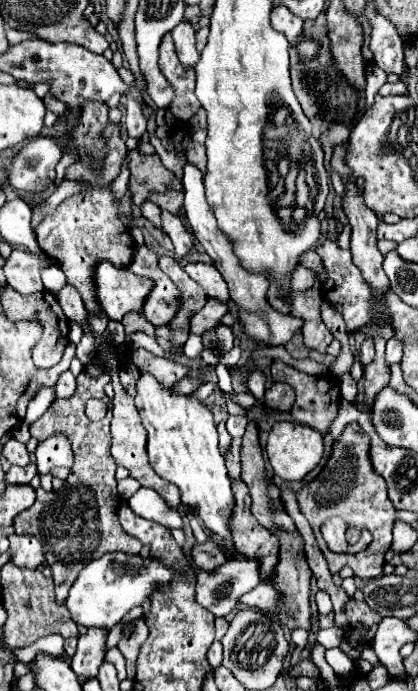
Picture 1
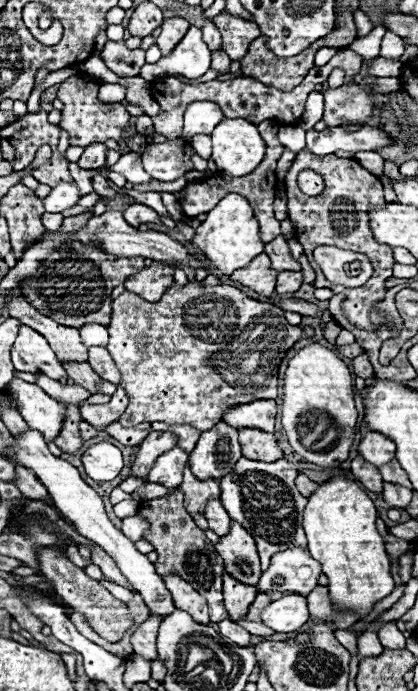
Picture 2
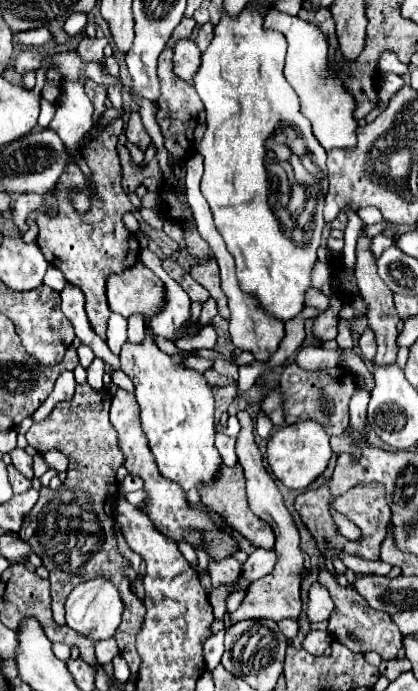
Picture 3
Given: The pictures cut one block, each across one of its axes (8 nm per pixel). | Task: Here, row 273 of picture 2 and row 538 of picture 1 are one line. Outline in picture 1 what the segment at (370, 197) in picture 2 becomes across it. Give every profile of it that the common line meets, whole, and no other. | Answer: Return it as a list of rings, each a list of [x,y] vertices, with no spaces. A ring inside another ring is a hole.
[[[350,422],[344,428],[342,436],[334,442],[332,454],[330,454],[326,466],[322,468],[322,472],[308,486],[300,488],[296,498],[300,504],[300,512],[306,516],[306,520],[310,522],[310,526],[314,530],[316,542],[320,546],[332,574],[338,574],[344,566],[352,568],[354,576],[358,576],[362,580],[372,580],[372,578],[378,578],[384,574],[382,572],[384,562],[386,562],[384,556],[392,544],[392,526],[396,520],[396,508],[392,508],[392,502],[388,500],[384,478],[376,476],[376,472],[372,472],[372,462],[368,460],[368,434],[362,432],[358,422]],[[330,516],[340,516],[346,522],[364,522],[372,534],[372,544],[360,554],[330,552],[326,542],[320,536],[320,524]]]

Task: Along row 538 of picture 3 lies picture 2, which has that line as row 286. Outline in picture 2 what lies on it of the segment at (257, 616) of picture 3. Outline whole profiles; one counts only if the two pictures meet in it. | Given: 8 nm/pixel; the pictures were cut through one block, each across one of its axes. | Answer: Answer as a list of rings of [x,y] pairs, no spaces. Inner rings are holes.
[[[284,270],[278,274],[278,282],[276,282],[276,292],[278,294],[288,294],[288,292],[296,292],[302,284],[302,272],[290,272]]]

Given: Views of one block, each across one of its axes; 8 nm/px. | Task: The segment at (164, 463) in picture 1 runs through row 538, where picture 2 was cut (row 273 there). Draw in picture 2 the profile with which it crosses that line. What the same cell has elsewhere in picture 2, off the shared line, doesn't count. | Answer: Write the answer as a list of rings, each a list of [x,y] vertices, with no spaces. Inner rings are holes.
[[[228,194],[224,196],[208,214],[206,220],[196,228],[196,234],[192,238],[192,244],[198,246],[210,266],[220,276],[230,276],[234,270],[248,266],[258,254],[264,252],[264,242],[260,238],[260,226],[254,218],[254,212],[248,204],[248,200],[240,194]]]

